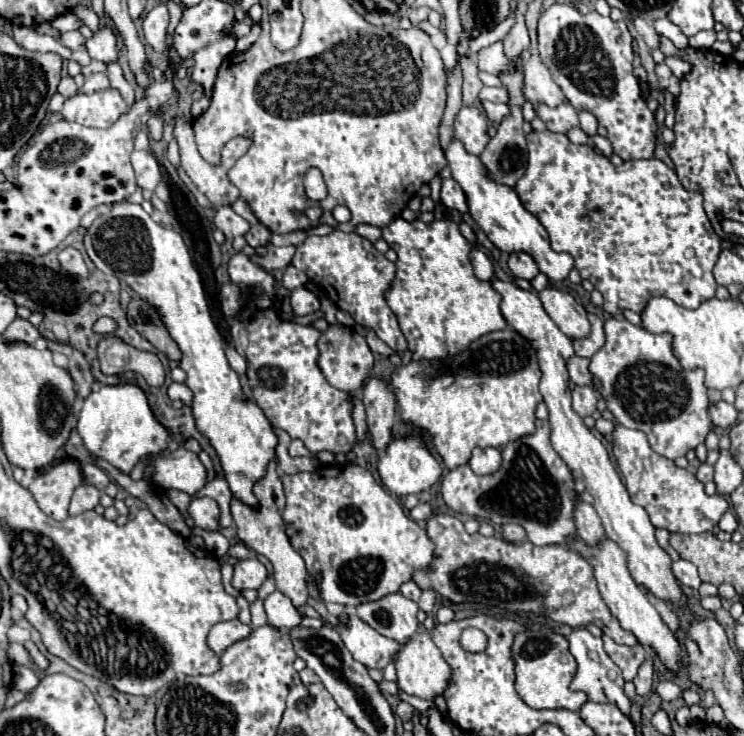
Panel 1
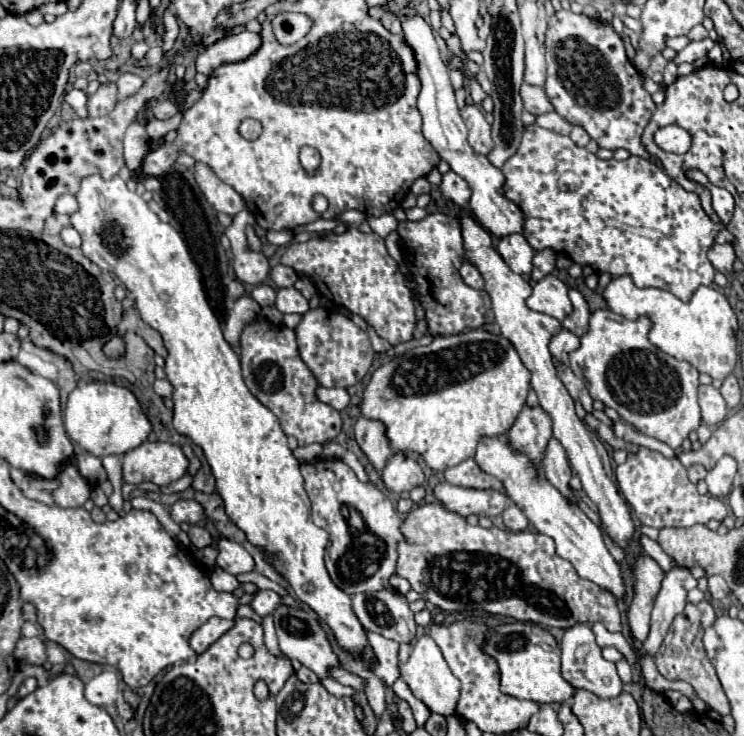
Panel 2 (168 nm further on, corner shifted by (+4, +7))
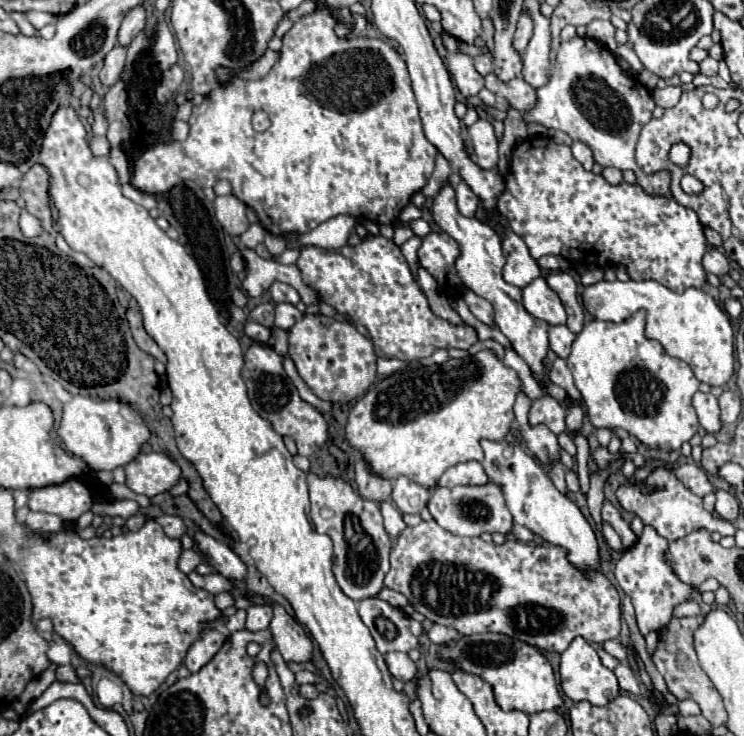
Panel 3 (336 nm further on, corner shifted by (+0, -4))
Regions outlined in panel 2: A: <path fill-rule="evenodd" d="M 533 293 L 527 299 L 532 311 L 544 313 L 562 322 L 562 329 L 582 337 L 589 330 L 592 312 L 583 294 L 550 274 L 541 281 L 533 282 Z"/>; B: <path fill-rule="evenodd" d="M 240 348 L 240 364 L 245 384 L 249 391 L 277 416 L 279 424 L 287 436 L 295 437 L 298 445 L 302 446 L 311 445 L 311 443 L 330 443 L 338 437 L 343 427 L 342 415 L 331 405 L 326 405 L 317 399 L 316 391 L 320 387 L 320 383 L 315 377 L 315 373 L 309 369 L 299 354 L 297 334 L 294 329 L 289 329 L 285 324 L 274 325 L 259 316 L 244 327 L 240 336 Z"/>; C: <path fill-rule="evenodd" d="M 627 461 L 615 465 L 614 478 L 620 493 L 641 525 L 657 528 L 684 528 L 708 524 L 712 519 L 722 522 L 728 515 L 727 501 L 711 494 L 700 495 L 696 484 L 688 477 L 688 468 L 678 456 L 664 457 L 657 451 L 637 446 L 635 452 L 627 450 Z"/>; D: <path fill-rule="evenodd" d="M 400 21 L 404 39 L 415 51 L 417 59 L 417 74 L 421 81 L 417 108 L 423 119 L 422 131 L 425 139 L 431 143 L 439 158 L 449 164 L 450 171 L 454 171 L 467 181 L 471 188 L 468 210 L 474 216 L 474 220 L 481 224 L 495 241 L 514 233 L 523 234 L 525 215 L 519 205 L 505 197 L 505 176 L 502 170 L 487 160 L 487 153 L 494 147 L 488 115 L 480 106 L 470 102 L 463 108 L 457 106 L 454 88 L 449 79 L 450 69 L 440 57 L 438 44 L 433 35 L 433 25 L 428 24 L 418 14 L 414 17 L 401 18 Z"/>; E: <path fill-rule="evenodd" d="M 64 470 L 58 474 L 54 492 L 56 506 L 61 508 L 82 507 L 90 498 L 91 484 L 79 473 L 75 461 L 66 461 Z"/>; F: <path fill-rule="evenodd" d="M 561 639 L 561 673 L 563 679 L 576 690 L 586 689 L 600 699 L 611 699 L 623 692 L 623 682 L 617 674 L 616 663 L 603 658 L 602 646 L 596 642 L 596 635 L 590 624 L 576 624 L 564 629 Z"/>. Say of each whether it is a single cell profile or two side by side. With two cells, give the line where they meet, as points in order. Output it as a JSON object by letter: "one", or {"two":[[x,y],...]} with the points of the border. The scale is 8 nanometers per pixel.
{"A":{"two":[[569,288],[568,299],[572,305],[572,311],[561,321]]},"B":"one","C":"one","D":{"two":[[460,108],[459,113],[467,129],[468,143],[477,152],[486,156]]},"E":"one","F":"one"}

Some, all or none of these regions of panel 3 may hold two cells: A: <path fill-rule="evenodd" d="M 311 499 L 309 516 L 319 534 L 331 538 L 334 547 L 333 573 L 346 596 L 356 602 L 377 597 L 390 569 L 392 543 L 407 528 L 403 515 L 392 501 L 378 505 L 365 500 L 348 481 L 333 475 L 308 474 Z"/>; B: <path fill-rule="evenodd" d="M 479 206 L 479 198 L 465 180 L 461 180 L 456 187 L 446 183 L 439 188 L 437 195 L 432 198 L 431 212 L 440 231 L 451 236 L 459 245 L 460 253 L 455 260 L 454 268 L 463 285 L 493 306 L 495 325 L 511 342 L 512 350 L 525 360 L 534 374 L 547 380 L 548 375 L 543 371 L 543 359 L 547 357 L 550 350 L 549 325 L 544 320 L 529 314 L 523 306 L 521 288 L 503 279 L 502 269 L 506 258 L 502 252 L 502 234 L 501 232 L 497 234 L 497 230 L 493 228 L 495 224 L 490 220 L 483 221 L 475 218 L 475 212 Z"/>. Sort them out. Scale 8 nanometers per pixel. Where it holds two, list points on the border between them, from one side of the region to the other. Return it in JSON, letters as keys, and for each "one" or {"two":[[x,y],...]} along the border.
{"A":{"two":[[380,505],[384,529],[393,539]]},"B":{"two":[[454,187],[456,207],[464,215],[474,217]]}}

